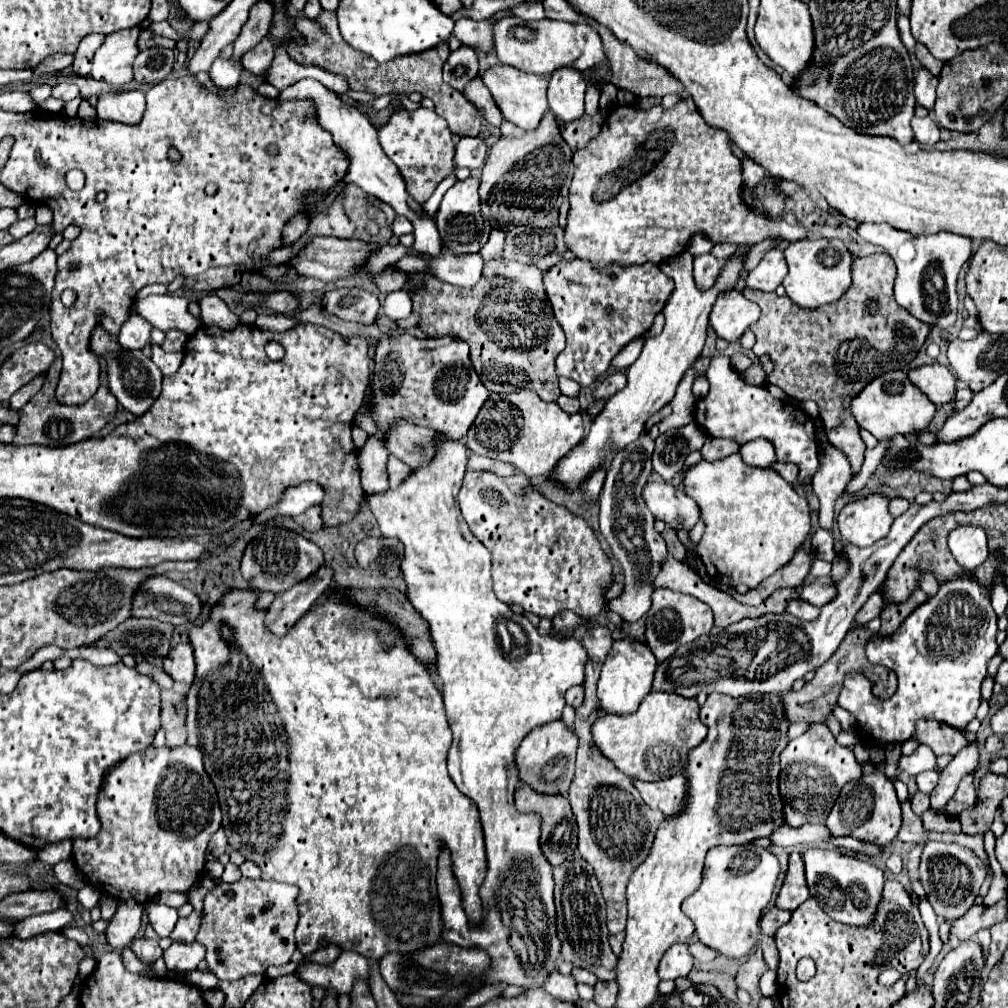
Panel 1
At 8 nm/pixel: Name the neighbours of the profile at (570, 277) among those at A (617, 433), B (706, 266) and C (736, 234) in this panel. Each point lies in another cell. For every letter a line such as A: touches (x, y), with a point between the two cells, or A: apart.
A: touches (673, 286)
B: apart
C: touches (615, 263)

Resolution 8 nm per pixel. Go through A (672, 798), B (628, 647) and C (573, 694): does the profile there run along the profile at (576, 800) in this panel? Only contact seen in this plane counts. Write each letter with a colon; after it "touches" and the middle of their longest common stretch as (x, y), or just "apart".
A: touches (645, 801)
B: touches (599, 676)
C: touches (583, 698)

